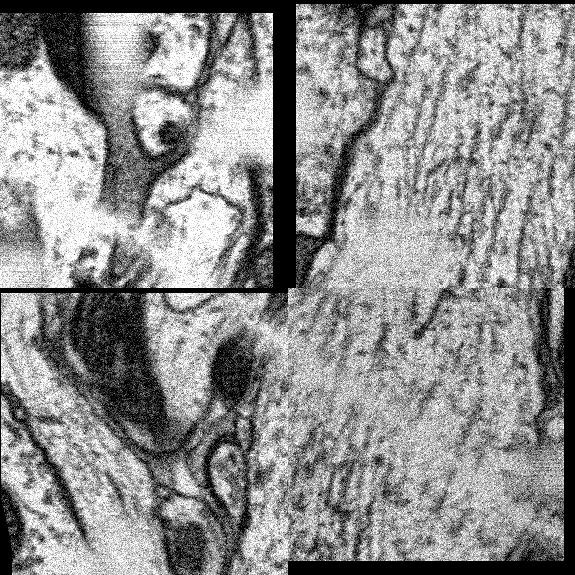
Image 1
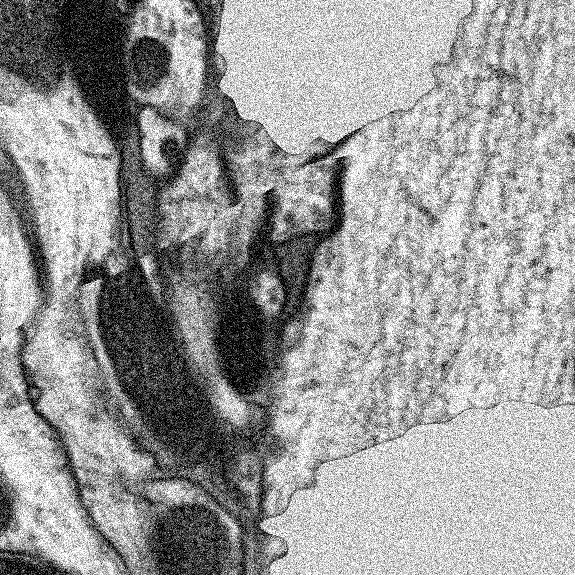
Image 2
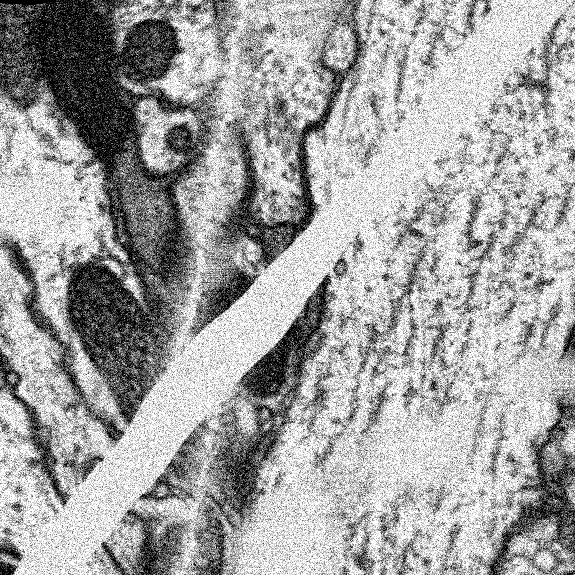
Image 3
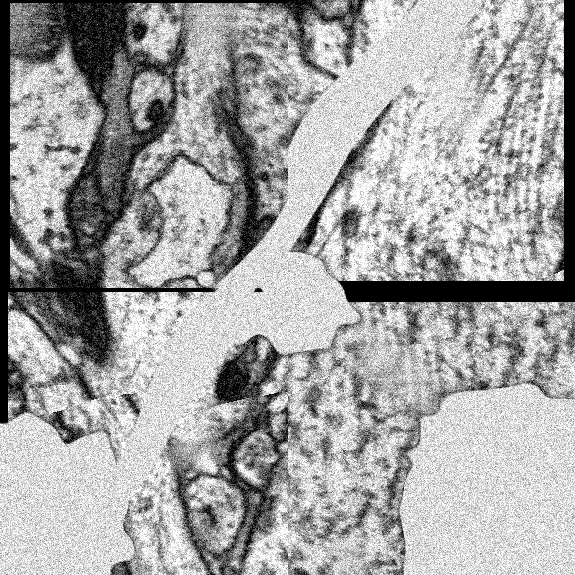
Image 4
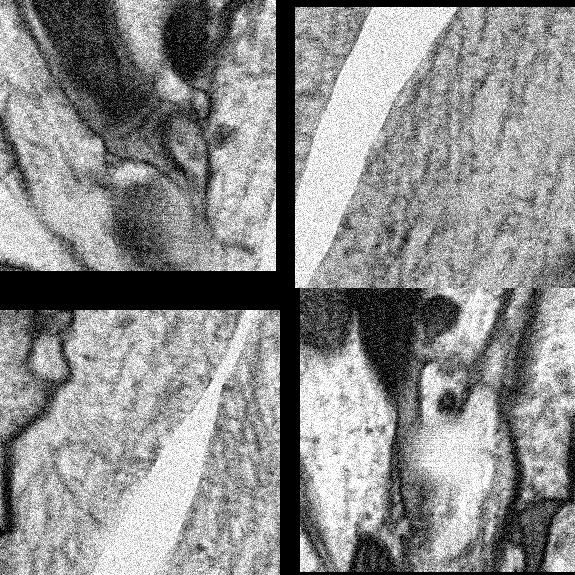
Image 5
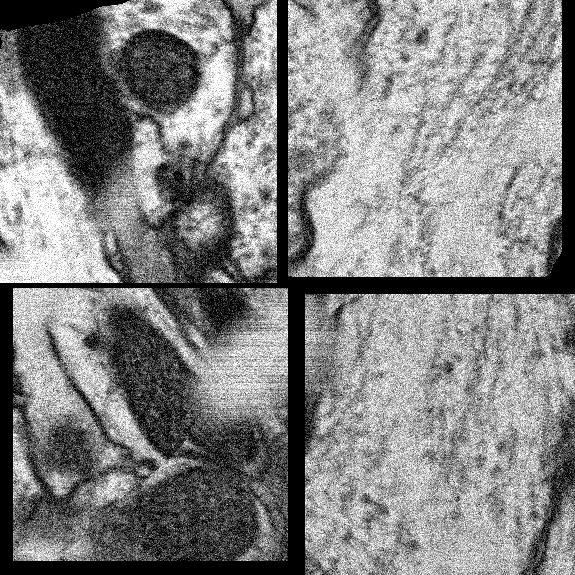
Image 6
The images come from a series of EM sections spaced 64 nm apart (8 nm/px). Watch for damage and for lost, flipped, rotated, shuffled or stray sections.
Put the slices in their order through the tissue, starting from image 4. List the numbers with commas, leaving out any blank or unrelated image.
4, 1, 5, 2, 3, 6

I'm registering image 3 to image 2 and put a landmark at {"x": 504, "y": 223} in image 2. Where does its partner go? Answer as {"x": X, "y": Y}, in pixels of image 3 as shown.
{"x": 502, "y": 239}

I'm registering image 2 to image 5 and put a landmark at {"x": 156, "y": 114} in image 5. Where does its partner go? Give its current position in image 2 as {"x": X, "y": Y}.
{"x": 209, "y": 434}

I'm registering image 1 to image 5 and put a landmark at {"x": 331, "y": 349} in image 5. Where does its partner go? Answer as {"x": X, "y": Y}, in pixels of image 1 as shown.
{"x": 15, "y": 72}

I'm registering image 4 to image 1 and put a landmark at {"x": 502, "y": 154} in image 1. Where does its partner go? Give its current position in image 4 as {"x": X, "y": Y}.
{"x": 493, "y": 173}

